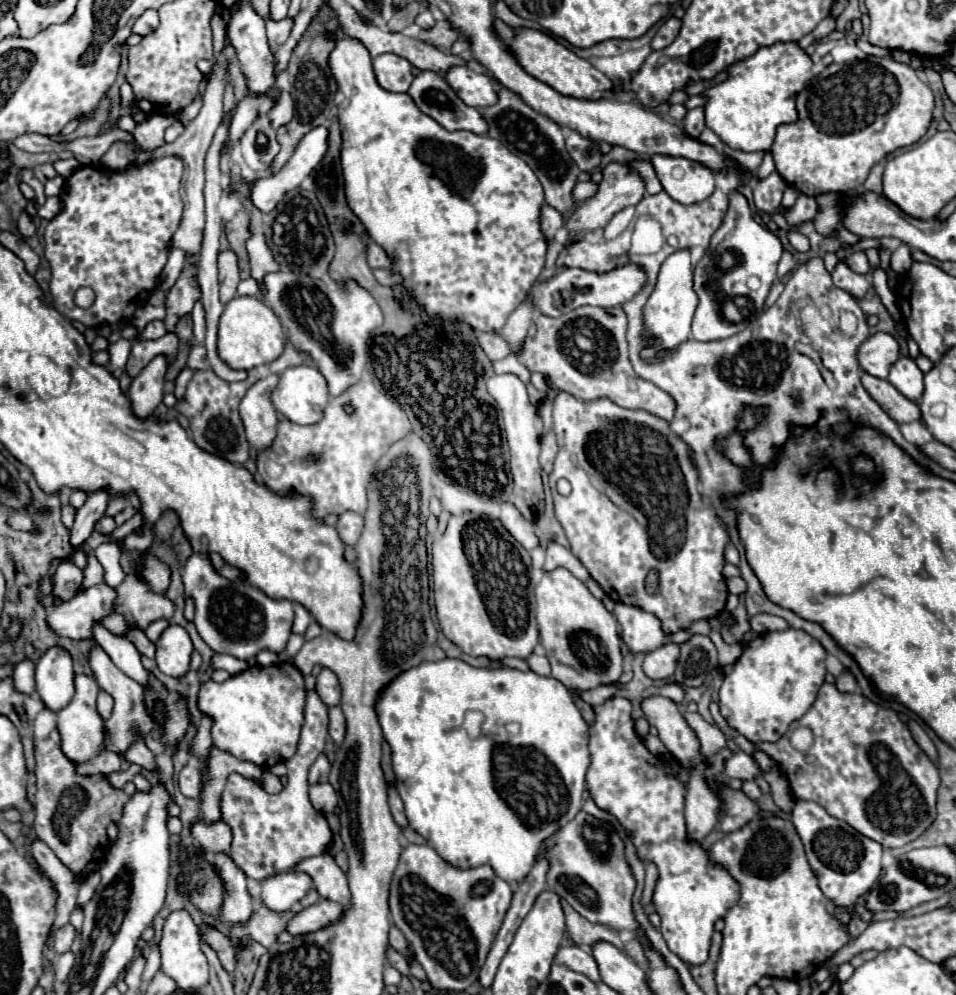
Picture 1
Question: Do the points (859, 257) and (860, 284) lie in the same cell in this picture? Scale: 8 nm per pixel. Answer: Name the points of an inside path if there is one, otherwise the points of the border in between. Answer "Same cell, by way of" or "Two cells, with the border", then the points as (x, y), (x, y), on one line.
Two cells, with the border (842, 260), (850, 269), (852, 269), (852, 271), (855, 271), (856, 273), (870, 275)

